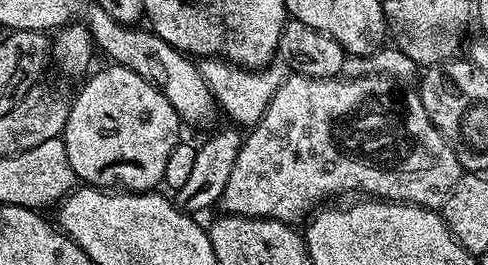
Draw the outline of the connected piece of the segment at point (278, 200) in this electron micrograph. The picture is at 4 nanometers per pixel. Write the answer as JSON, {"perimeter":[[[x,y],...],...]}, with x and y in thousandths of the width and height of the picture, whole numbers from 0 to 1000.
{"perimeter":[[[584,283],[537,445],[514,472],[510,498],[516,502],[498,517],[449,781],[469,815],[535,815],[547,830],[609,838],[621,834],[658,762],[678,758],[672,755],[678,740],[746,725],[738,732],[799,755],[805,770],[908,789],[947,638],[914,521],[906,521],[889,460],[881,460],[859,343],[834,328],[840,328],[834,313],[793,283],[686,302]]]}

